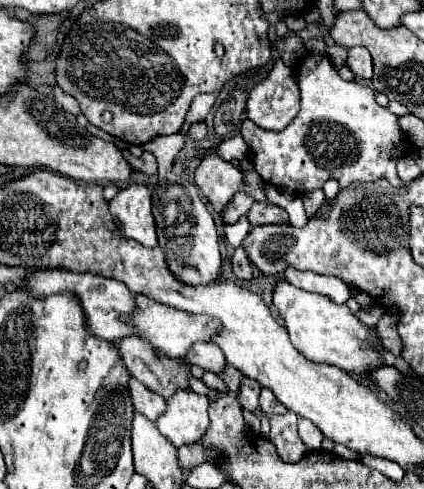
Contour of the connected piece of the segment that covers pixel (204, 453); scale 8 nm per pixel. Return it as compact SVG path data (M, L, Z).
M196 443L194 447L180 447L178 455L180 455L180 463L184 469L194 469L198 467L198 463L218 457L218 453L212 447L204 447L202 443Z

